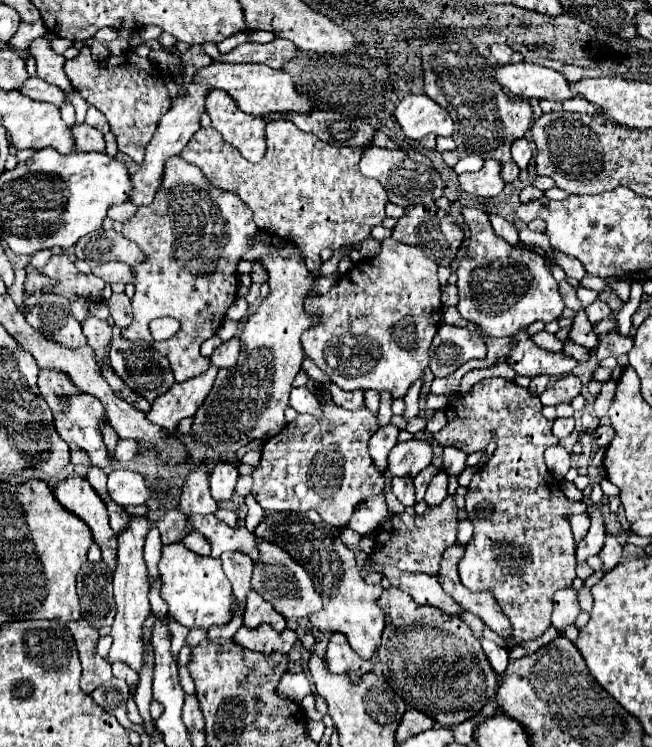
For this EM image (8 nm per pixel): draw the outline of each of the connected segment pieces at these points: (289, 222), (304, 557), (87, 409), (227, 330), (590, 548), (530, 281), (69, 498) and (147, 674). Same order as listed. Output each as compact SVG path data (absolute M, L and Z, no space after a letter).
M276 120L266 126L266 154L258 164L252 164L242 158L242 154L234 148L230 148L222 136L214 128L200 128L186 148L182 150L182 158L194 166L198 166L206 178L216 184L222 190L234 192L240 196L246 206L254 212L256 226L262 232L268 232L272 236L280 236L284 240L290 240L298 244L306 256L306 266L312 272L318 272L322 266L320 252L324 248L340 248L346 244L358 244L364 238L370 236L370 230L384 220L384 204L388 200L386 190L378 180L366 178L358 170L360 156L364 148L360 146L332 146L316 136L310 136L302 130L298 130L292 122L288 120Z
M308 510L308 512L268 512L264 522L260 522L254 530L254 536L260 540L266 540L270 544L280 546L284 552L288 552L300 566L304 566L304 570L314 578L314 586L318 590L318 594L322 596L322 610L318 614L310 616L310 622L320 628L320 630L332 630L332 632L342 632L346 634L352 650L362 656L362 658L374 658L378 654L378 644L380 644L380 636L382 636L382 628L384 628L384 614L376 604L376 598L382 594L382 586L380 584L366 584L360 576L360 568L356 564L356 556L354 552L342 544L338 530L330 524L326 524L316 510Z
M42 370L40 372L38 388L40 388L40 394L46 398L50 410L54 414L54 426L56 426L60 438L64 442L68 442L68 444L74 442L80 448L84 448L88 452L90 460L98 468L124 466L124 464L128 464L136 456L136 442L134 440L118 440L116 450L114 450L114 456L108 454L106 444L104 444L104 438L102 438L102 428L100 428L100 422L106 420L106 408L104 408L104 404L98 398L94 398L94 396L90 396L86 392L80 392L78 388L70 386L68 380L62 374L50 372L50 370Z
M224 320L224 324L222 324L222 328L216 332L222 340L230 340L230 338L234 338L236 336L236 330L238 330L238 322L234 322L234 320Z
M588 506L586 514L590 518L590 528L588 528L588 534L576 546L576 558L578 558L578 562L586 560L588 556L598 554L602 550L602 546L604 546L604 534L606 534L606 530L604 530L602 510L598 506Z
M462 208L462 218L466 226L470 228L470 248L468 256L460 260L458 266L458 312L478 328L482 328L488 336L512 336L524 328L528 328L532 322L552 322L562 314L564 302L558 292L558 282L552 278L548 268L544 266L544 258L532 250L522 250L518 246L508 244L506 240L498 238L488 222L488 216L478 208Z
M68 476L52 488L58 502L74 512L78 518L82 518L94 536L94 542L102 550L102 560L114 570L116 564L116 534L112 532L108 524L108 512L106 504L100 500L100 496L90 488L90 482L82 476Z
M150 614L150 620L146 622L146 656L148 656L148 664L146 668L140 672L140 682L138 682L138 690L136 690L136 706L140 710L142 720L146 722L146 714L150 714L148 706L152 702L152 670L154 670L154 654L152 654L152 644L150 644L150 636L152 636L152 624L154 624L154 614Z

